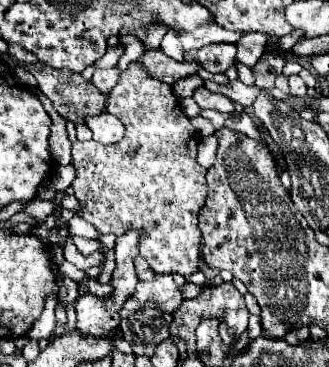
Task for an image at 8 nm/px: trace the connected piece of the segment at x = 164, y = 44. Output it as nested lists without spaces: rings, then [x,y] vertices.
[[[174,29],[168,30],[166,37],[163,38],[163,41],[160,44],[160,49],[162,49],[168,57],[173,58],[176,61],[184,61],[182,46]]]

